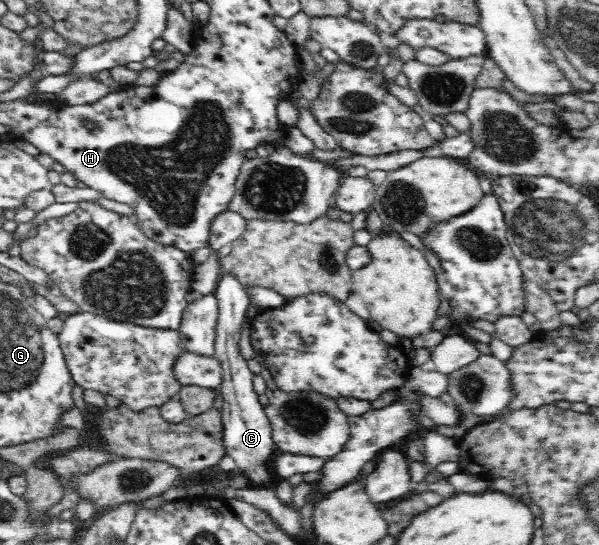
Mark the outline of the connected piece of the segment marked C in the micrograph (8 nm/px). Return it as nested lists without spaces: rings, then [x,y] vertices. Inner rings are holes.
[[[223,273],[214,291],[218,298],[218,323],[215,331],[214,353],[221,363],[223,380],[217,390],[223,397],[221,408],[222,441],[227,454],[236,462],[236,471],[244,476],[251,487],[265,488],[278,483],[273,471],[273,458],[280,453],[272,437],[272,424],[266,415],[264,405],[258,401],[258,392],[252,384],[252,371],[244,355],[240,353],[240,328],[245,321],[244,313],[249,306],[247,291],[235,277]]]

